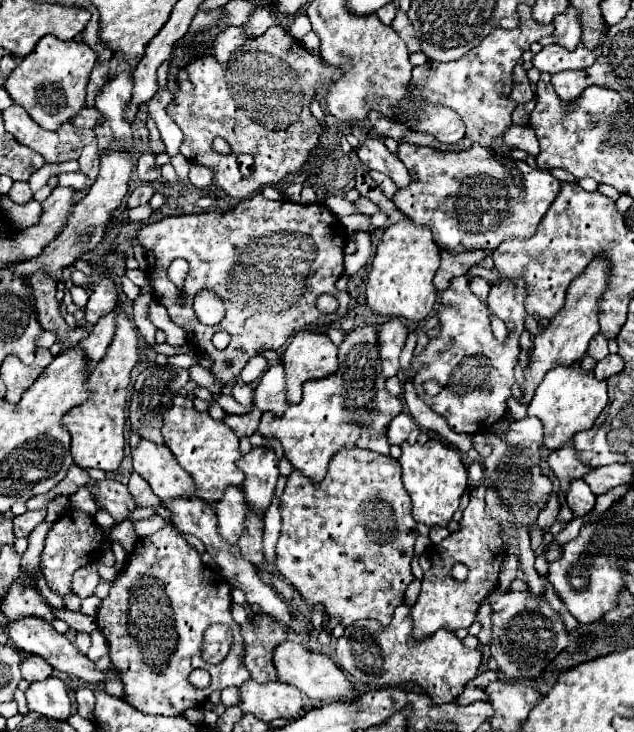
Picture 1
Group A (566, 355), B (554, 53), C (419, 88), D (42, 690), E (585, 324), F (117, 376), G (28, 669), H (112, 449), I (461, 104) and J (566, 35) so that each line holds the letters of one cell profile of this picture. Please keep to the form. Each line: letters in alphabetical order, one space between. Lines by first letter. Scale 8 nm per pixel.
A E
B
C I
D
F H
G
J

